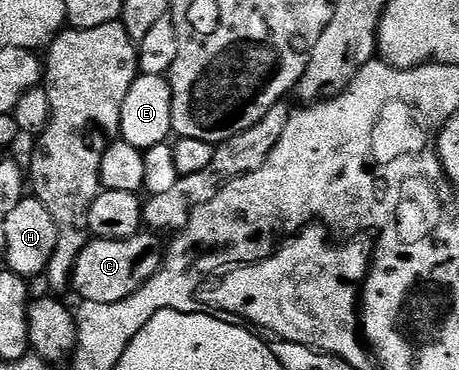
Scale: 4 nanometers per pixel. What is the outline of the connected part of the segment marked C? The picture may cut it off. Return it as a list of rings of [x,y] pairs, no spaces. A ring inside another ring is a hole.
[[[143,230],[137,236],[123,240],[91,239],[84,250],[80,250],[80,258],[76,258],[73,291],[78,291],[85,302],[101,304],[120,302],[136,294],[136,290],[148,283],[162,265],[164,244],[157,238],[159,237],[153,231]]]

